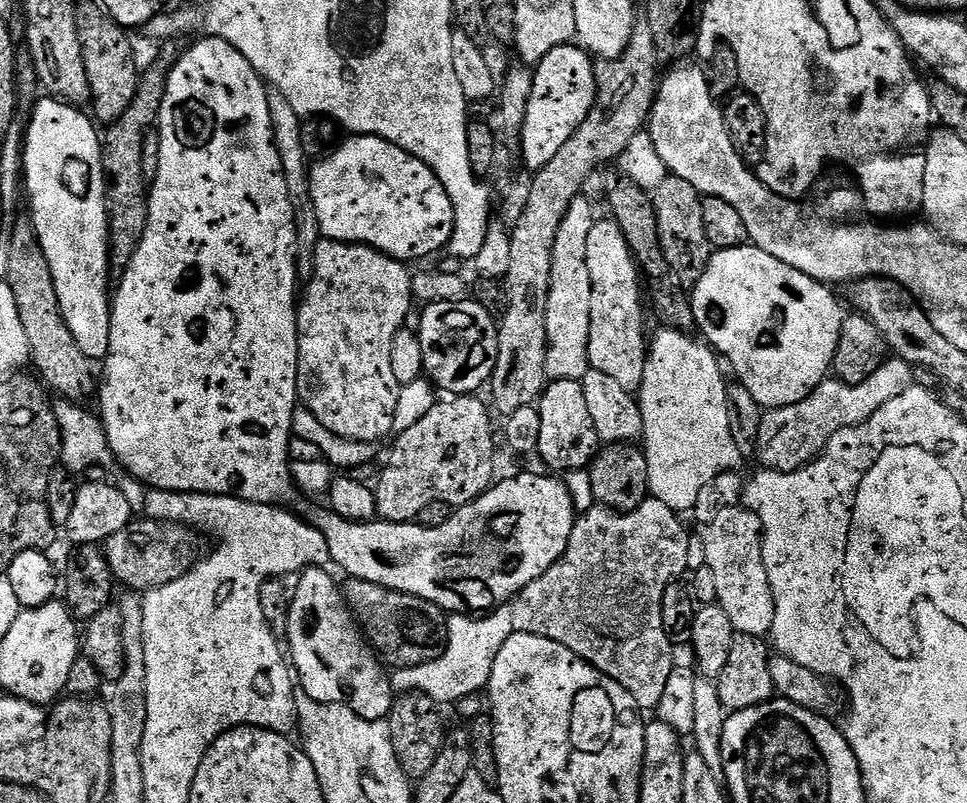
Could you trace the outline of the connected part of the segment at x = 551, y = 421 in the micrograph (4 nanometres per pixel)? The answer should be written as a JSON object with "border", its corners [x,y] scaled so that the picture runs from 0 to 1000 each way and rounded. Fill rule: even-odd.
{"border":[[[570,474],[559,491],[556,507],[559,518],[556,568],[559,568],[572,583],[568,584],[575,590],[588,590],[597,584],[607,584],[623,552],[615,535],[614,522],[610,518],[609,507],[606,506],[601,474]]]}

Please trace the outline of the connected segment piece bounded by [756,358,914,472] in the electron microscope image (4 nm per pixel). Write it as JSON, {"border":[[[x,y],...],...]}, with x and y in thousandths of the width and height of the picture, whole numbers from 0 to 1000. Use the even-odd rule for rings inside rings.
{"border":[[[918,446],[912,456],[908,456],[908,461],[904,461],[904,466],[900,466],[900,471],[896,471],[896,476],[876,478],[870,473],[857,471],[851,473],[834,496],[829,496],[829,501],[821,506],[793,509],[786,523],[786,534],[782,538],[782,563],[790,577],[787,579],[800,588],[820,588],[834,578],[839,578],[851,563],[858,545],[862,545],[862,540],[896,527],[908,509],[916,506],[916,501],[920,501],[920,496],[929,496],[929,491],[944,482],[943,467],[945,467],[945,460],[936,448]]]}

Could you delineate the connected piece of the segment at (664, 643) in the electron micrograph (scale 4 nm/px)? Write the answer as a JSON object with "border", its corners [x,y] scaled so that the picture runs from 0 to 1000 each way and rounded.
{"border":[[[676,620],[666,623],[664,630],[660,630],[655,638],[636,638],[630,633],[615,630],[603,639],[592,658],[589,675],[585,680],[581,695],[577,700],[573,700],[569,705],[569,710],[565,710],[565,715],[560,715],[552,725],[548,725],[548,730],[540,733],[527,750],[532,787],[556,790],[560,795],[569,795],[569,800],[577,800],[581,804],[585,804],[585,809],[598,814],[598,819],[602,819],[610,829],[614,829],[623,839],[627,839],[632,847],[639,849],[639,854],[646,857],[651,864],[651,869],[656,869],[659,882],[663,884],[679,882],[697,831],[697,823],[695,823],[697,803],[689,790],[689,780],[685,780],[685,740],[689,740],[689,730],[702,724],[706,719],[703,716],[711,707],[711,663],[703,648],[706,646],[700,638],[693,635],[693,630],[689,630],[689,625],[680,625]]]}

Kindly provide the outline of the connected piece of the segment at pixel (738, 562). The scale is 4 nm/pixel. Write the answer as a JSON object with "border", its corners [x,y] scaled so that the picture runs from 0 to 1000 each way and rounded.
{"border":[[[758,630],[747,635],[738,650],[727,654],[725,663],[727,701],[738,715],[743,733],[740,751],[751,760],[764,791],[793,793],[800,780],[800,740],[788,695],[790,656],[784,640],[768,630]]]}

